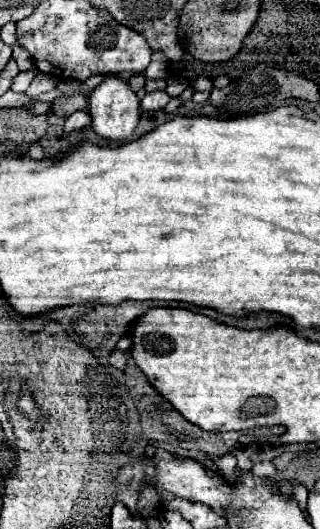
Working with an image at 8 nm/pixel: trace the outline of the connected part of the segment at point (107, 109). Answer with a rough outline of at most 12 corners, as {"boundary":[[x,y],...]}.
{"boundary":[[108,75],[88,97],[96,135],[124,141],[140,119],[128,85]]}

